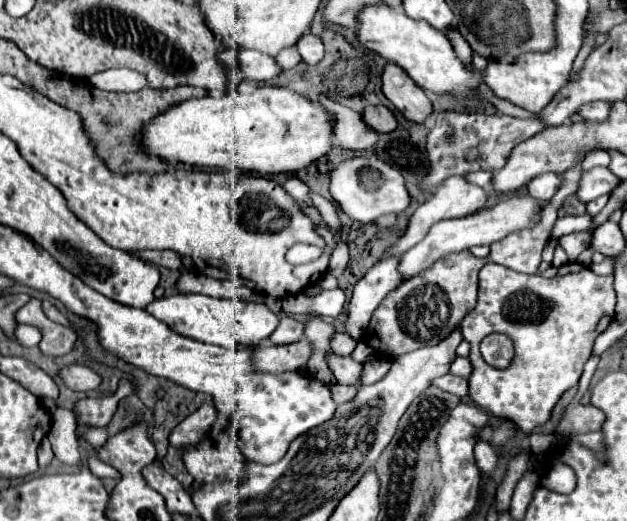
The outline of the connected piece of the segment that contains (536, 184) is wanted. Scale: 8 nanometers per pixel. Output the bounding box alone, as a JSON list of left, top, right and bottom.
[527,173,563,201]

